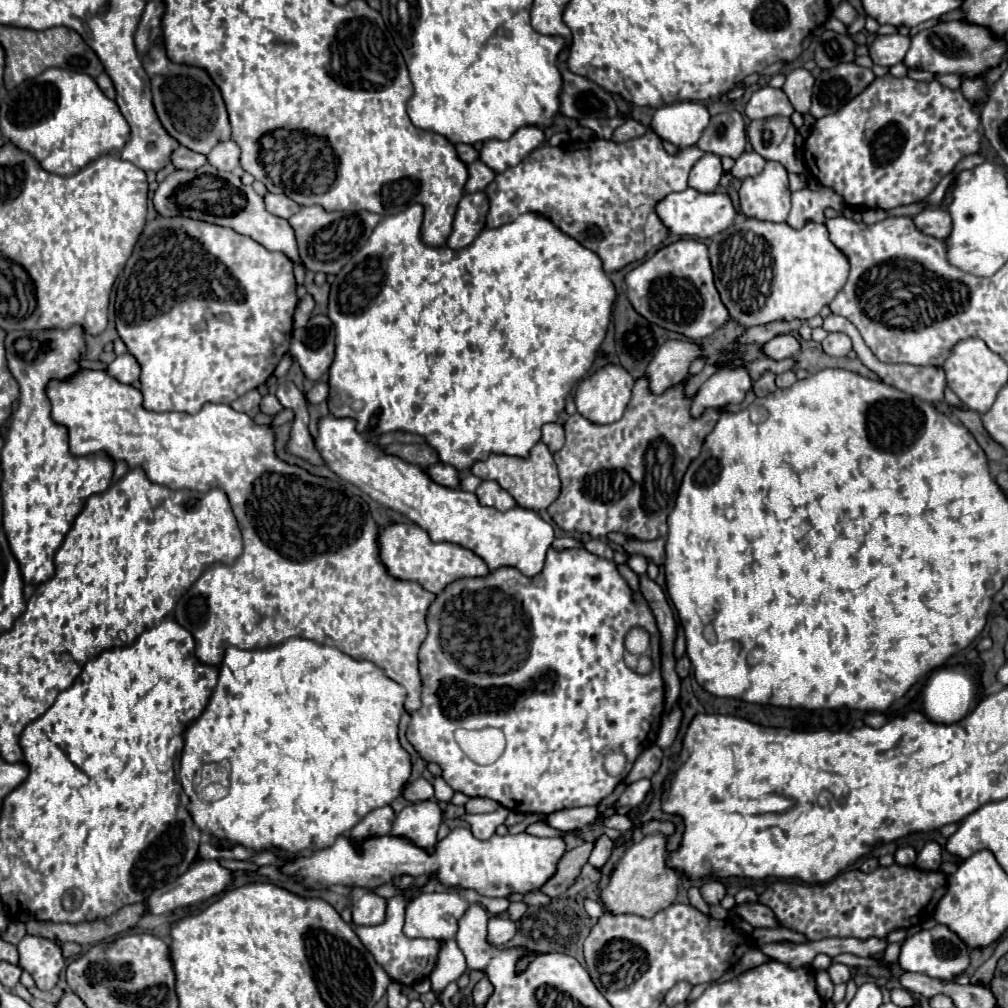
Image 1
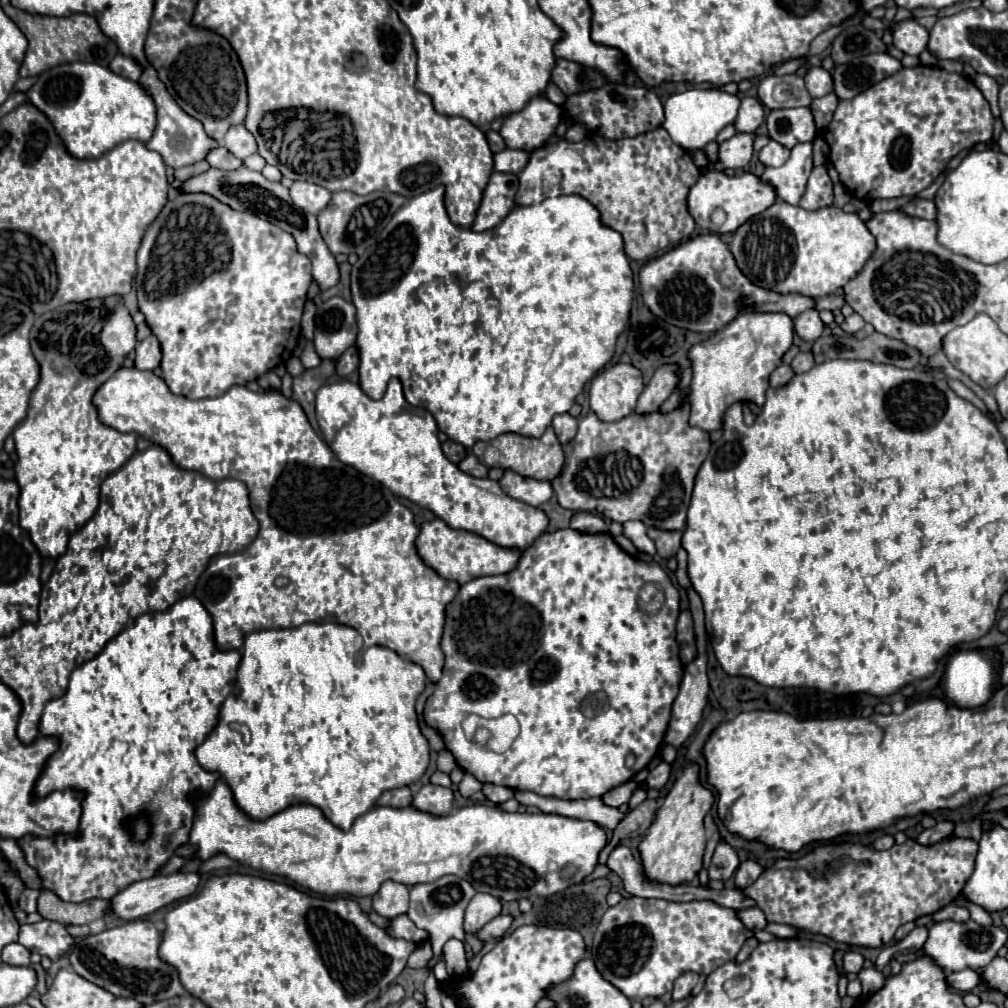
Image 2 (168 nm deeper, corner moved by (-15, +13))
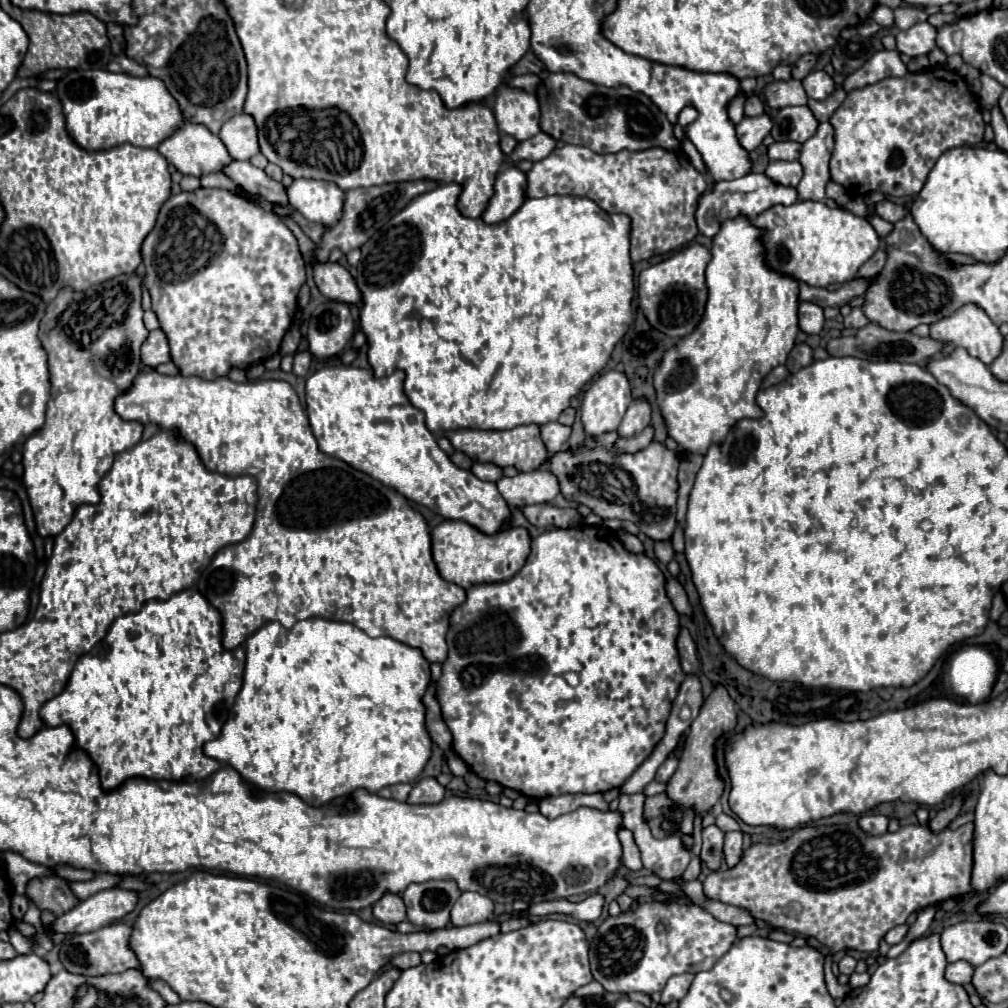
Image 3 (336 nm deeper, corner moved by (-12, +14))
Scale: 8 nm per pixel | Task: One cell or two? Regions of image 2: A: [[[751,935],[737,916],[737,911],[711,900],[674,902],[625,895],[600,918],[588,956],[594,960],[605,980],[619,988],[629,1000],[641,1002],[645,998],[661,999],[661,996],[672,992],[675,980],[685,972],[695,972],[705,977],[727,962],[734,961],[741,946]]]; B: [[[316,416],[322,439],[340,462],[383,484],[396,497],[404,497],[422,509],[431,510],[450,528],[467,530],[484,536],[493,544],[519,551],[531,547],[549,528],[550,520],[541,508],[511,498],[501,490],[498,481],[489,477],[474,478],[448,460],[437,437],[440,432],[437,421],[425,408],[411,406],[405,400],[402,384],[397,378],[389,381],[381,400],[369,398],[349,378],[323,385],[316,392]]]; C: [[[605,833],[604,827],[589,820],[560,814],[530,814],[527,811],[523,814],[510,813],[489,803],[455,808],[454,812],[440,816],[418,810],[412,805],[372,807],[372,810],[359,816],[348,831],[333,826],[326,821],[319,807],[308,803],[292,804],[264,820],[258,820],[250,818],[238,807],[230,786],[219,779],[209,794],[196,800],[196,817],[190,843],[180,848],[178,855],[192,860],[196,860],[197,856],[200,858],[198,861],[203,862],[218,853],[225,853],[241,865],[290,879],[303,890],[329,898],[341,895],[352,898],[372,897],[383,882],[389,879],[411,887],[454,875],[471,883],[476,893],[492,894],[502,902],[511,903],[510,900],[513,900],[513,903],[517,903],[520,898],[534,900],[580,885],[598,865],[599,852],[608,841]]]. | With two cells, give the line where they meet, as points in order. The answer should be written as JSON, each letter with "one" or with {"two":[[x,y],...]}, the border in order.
{"A":"one","B":"one","C":"one"}

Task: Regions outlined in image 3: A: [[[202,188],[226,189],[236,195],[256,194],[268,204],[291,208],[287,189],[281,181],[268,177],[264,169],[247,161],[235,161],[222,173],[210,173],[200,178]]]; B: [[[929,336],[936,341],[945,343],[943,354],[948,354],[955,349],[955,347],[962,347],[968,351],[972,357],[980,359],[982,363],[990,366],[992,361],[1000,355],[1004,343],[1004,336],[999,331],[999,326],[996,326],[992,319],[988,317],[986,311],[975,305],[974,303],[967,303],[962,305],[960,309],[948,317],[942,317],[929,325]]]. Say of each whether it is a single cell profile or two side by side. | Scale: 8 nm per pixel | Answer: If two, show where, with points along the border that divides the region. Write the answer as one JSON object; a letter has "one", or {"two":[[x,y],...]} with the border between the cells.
{"A":{"two":[[222,172],[229,176],[246,193]]},"B":"one"}

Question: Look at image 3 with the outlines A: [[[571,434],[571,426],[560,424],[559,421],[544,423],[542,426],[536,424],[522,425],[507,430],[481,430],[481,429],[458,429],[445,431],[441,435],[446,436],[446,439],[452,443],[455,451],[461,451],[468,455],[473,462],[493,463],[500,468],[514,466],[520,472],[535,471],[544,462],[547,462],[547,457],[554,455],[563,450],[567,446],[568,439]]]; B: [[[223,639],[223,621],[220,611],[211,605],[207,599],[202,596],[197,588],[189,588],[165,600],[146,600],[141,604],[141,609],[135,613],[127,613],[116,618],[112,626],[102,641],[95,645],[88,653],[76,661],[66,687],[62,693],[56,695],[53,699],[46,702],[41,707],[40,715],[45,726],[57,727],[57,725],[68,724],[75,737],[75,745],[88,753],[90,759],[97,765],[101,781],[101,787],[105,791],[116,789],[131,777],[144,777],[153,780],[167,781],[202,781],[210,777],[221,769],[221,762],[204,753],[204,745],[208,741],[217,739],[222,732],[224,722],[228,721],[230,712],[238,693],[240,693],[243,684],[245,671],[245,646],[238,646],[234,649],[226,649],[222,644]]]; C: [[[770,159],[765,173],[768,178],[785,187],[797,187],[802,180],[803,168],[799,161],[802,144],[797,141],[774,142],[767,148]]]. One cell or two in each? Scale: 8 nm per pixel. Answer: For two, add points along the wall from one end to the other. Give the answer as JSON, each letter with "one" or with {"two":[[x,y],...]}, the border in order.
{"A":{"two":[[540,426],[540,438],[549,455]]},"B":"one","C":{"two":[[798,160],[776,159],[770,161]]}}

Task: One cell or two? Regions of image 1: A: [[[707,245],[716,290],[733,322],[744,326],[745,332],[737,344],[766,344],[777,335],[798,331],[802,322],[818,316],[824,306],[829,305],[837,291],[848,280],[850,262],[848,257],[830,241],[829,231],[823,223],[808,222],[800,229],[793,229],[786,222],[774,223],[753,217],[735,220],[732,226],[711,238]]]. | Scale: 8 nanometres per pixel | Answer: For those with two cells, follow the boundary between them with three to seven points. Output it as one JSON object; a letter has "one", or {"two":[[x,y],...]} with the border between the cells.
{"A":{"two":[[803,320],[799,318],[772,320],[746,328]]}}

